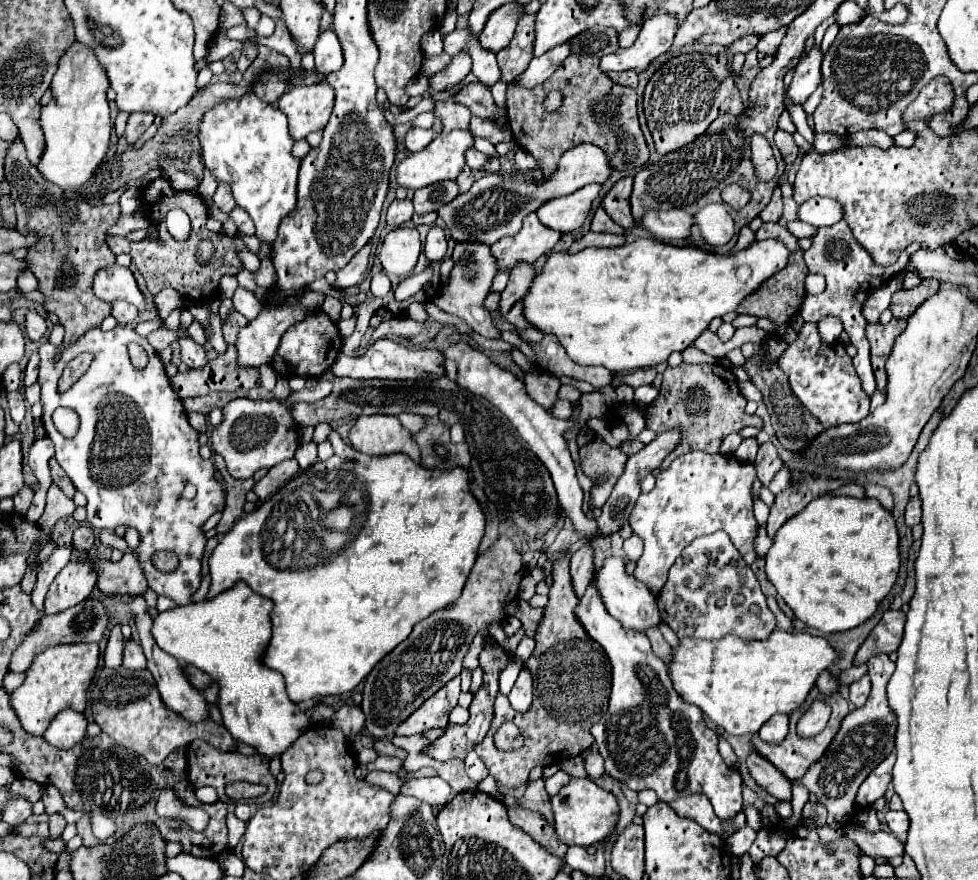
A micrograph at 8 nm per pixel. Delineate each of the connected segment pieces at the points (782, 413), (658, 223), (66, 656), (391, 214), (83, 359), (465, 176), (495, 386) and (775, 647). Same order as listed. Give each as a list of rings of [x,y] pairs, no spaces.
[[[759,354],[759,356],[751,358],[751,360],[747,360],[747,362],[745,362],[745,370],[749,372],[751,382],[753,382],[753,384],[761,390],[761,394],[765,396],[765,406],[767,406],[767,410],[769,410],[769,414],[771,414],[771,424],[773,424],[773,428],[775,428],[775,436],[779,438],[779,442],[781,442],[787,450],[791,450],[793,454],[797,454],[797,452],[801,452],[801,450],[807,446],[809,438],[815,438],[815,436],[823,430],[823,426],[821,426],[821,422],[819,422],[809,410],[803,408],[803,404],[801,404],[801,402],[797,400],[797,396],[791,392],[789,382],[787,382],[785,374],[781,374],[779,366],[773,366],[773,370],[759,370],[761,358],[763,358],[763,354]]]
[[[681,208],[673,210],[651,210],[641,218],[641,228],[645,228],[651,236],[663,242],[685,242],[689,236],[689,228],[693,218],[685,214]]]
[[[57,644],[37,654],[27,670],[25,682],[11,694],[11,706],[29,734],[45,734],[51,720],[63,710],[73,708],[83,712],[87,708],[87,690],[97,670],[99,646],[91,644]]]
[[[411,198],[393,200],[389,210],[387,210],[387,224],[403,226],[405,222],[411,220],[411,216],[413,216],[413,202],[411,202]]]
[[[87,352],[80,354],[67,364],[58,382],[60,393],[67,391],[88,370],[93,358],[94,354]]]
[[[467,166],[461,174],[459,174],[459,178],[457,178],[457,184],[459,184],[459,192],[467,192],[469,188],[471,188],[471,184],[475,182],[475,176],[473,176],[473,172],[471,172],[471,168]]]
[[[455,342],[451,344],[445,352],[445,374],[449,378],[453,378],[453,382],[457,382],[459,386],[465,386],[467,390],[473,390],[473,394],[481,394],[483,398],[487,398],[489,402],[493,402],[493,406],[497,406],[497,410],[501,410],[501,414],[505,414],[509,418],[509,422],[515,426],[515,430],[521,434],[521,438],[531,446],[531,450],[537,454],[537,458],[541,458],[541,462],[547,466],[553,482],[555,482],[555,490],[559,496],[559,502],[567,514],[567,518],[571,518],[575,530],[579,532],[579,536],[583,540],[587,540],[589,546],[595,544],[595,540],[599,538],[597,534],[597,520],[589,518],[583,512],[583,488],[579,486],[577,480],[577,472],[575,472],[575,462],[571,460],[571,452],[569,452],[569,444],[565,434],[569,430],[575,428],[577,418],[573,416],[571,420],[559,420],[555,416],[551,416],[543,406],[539,406],[525,390],[525,384],[509,370],[497,366],[495,362],[491,362],[489,356],[485,356],[481,350],[471,348],[465,342]]]
[[[773,630],[767,640],[741,640],[737,636],[725,636],[721,640],[693,640],[685,638],[677,648],[673,648],[673,662],[669,674],[675,690],[685,698],[685,702],[701,708],[705,716],[717,726],[725,728],[729,734],[755,734],[773,714],[795,712],[815,688],[821,672],[835,666],[841,652],[835,650],[825,638],[811,636],[807,632],[783,632]]]

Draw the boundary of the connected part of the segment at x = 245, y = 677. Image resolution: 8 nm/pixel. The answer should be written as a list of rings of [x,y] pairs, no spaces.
[[[239,580],[237,586],[211,600],[175,606],[161,612],[153,622],[153,638],[161,650],[181,664],[197,666],[219,686],[217,708],[229,734],[269,758],[285,752],[309,726],[305,712],[289,700],[283,676],[263,662],[265,646],[273,634],[271,610],[269,598],[259,596]]]

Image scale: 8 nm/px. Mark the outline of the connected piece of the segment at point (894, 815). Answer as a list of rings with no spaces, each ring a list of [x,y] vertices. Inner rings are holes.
[[[901,810],[901,812],[887,812],[887,826],[889,830],[897,836],[897,838],[905,838],[909,832],[909,816]]]

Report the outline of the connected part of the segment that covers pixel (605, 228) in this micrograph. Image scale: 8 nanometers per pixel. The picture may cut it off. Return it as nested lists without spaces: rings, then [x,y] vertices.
[[[599,206],[595,216],[593,216],[593,222],[591,222],[591,230],[593,232],[607,232],[607,234],[617,234],[617,236],[623,236],[625,230],[621,230],[621,226],[617,226],[609,216],[607,212]]]

